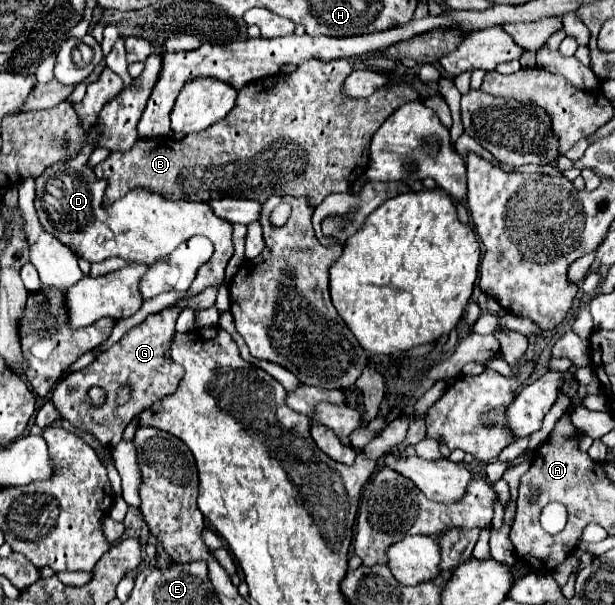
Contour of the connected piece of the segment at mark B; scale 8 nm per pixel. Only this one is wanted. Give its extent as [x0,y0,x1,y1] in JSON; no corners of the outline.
[94,59,420,207]

